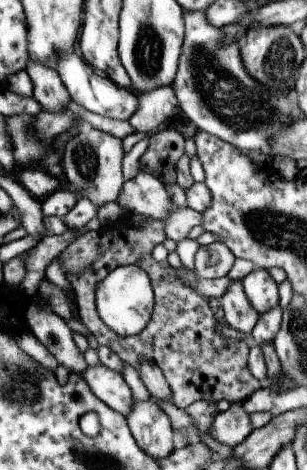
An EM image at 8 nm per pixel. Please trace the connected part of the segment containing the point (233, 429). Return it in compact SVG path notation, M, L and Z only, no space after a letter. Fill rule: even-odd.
M240 404L224 405L209 425L209 435L231 448L244 441L252 430L249 415Z

